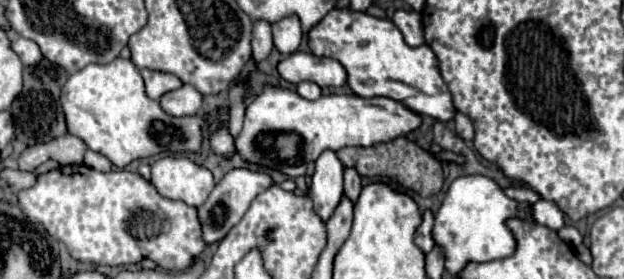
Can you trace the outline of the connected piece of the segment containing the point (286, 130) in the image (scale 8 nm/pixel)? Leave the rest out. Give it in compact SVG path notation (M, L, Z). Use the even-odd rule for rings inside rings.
M265 85L261 89L261 93L257 93L245 109L243 129L235 139L235 149L245 163L261 165L265 169L275 169L287 177L299 177L299 175L305 175L307 163L315 161L325 149L337 151L337 149L349 147L349 145L367 147L367 145L375 145L375 143L385 143L385 141L391 141L399 135L405 135L405 133L417 129L419 123L421 123L421 119L417 113L407 109L403 103L387 99L387 97L363 99L357 95L321 95L317 101L307 101L291 89Z

